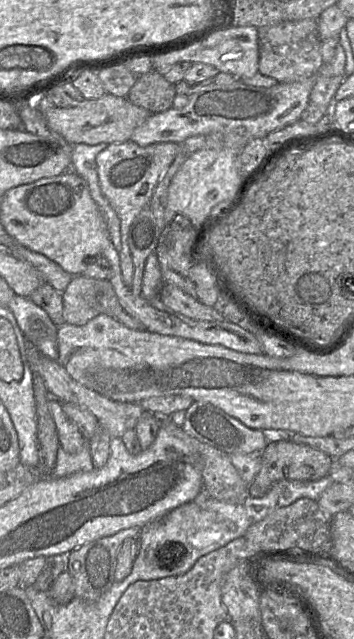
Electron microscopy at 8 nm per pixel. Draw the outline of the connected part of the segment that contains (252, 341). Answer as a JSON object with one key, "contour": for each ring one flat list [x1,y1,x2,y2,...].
{"contour":[[111,241,102,251,101,256,109,262,109,281,115,290,119,303,130,316,137,319,143,324,144,330,159,333,162,335,191,339,210,345,221,345,228,349,246,354,263,353,261,343,251,332,227,320,201,321,191,319,182,314,176,313,164,306,161,306,160,304,152,303,141,295,134,296,131,290,131,286,127,286,123,282,121,275,120,255]]}

